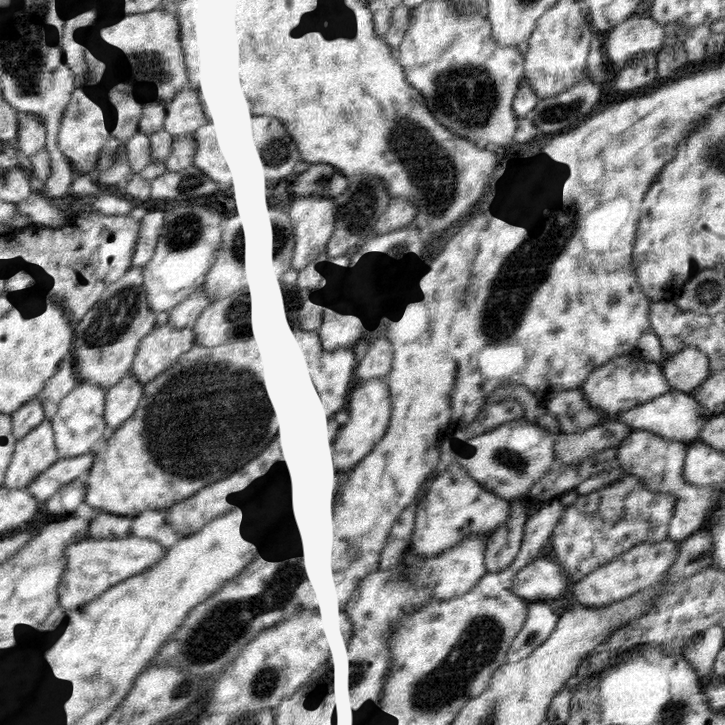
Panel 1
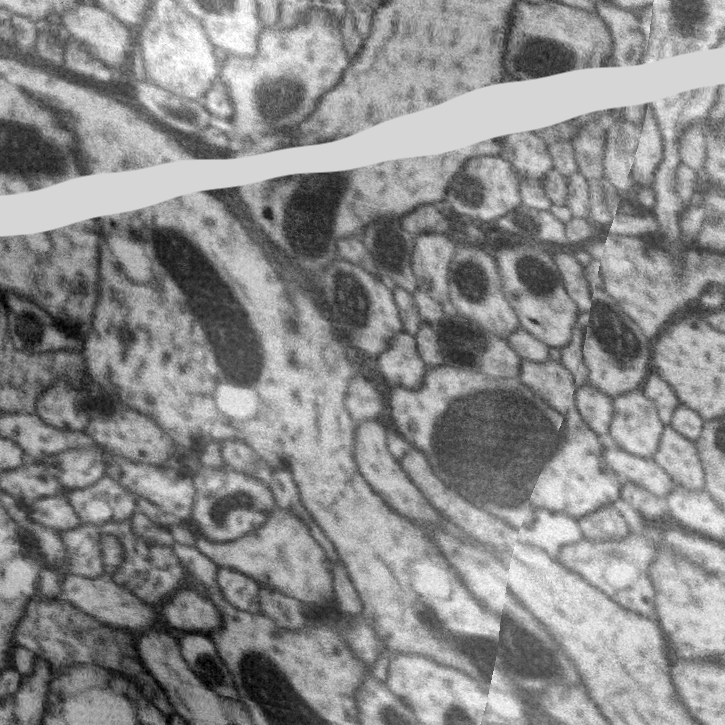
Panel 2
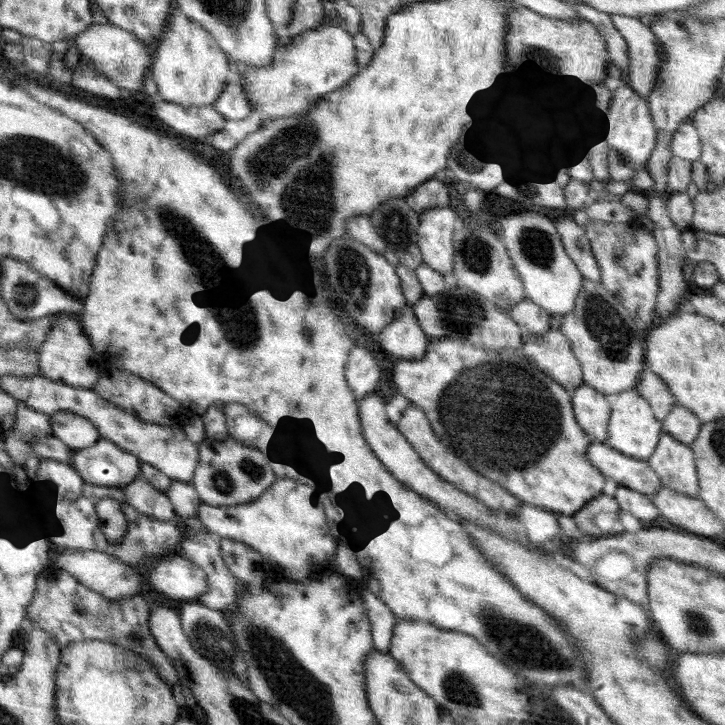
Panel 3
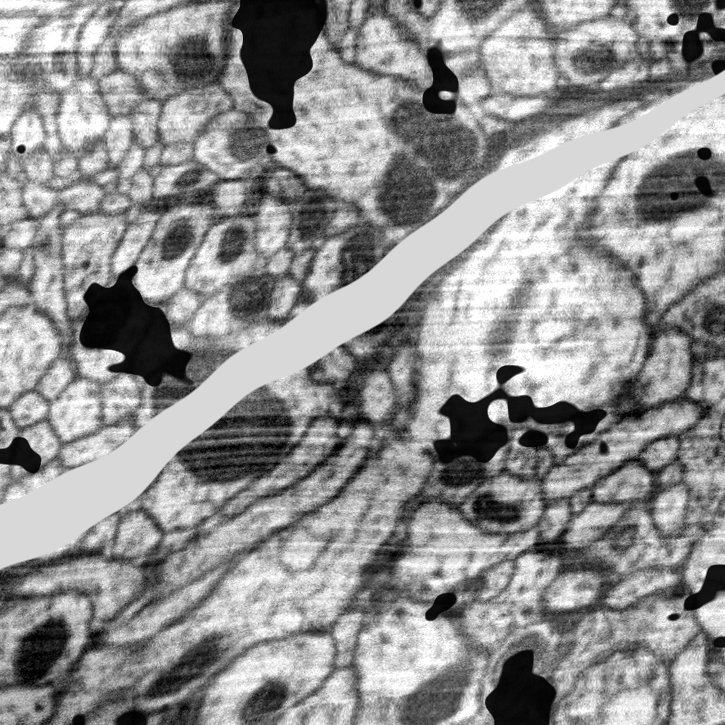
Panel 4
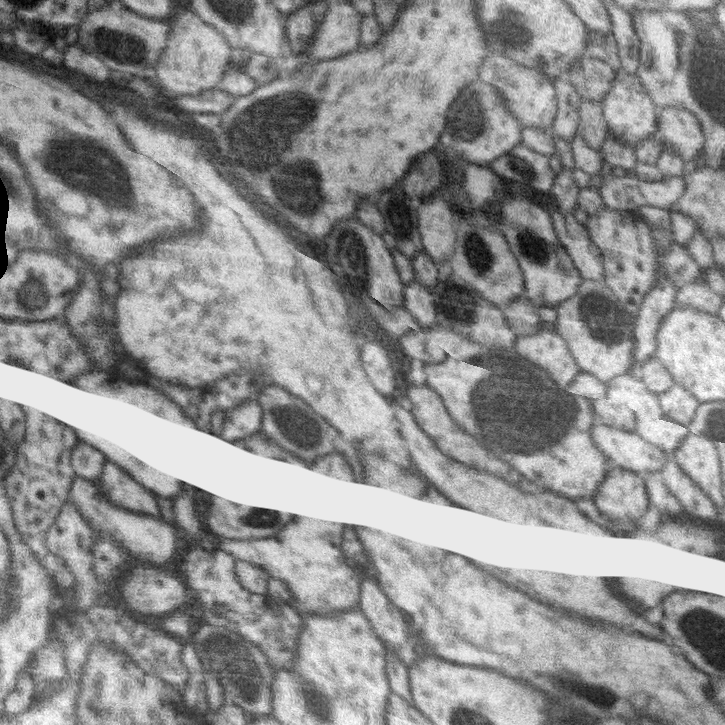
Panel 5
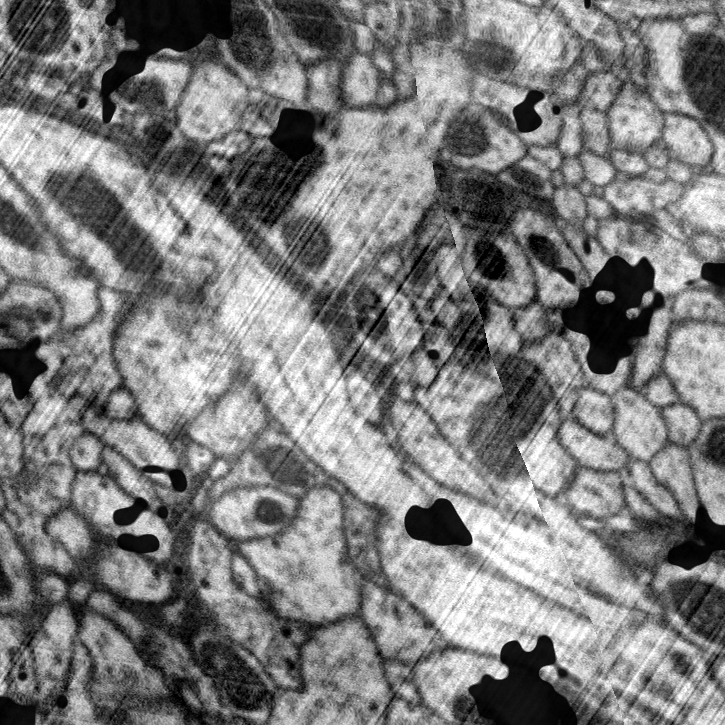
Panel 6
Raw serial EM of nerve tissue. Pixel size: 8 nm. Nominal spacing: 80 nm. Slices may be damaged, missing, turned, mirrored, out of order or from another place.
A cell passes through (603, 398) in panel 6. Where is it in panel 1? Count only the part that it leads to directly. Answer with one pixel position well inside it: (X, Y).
(122, 399)

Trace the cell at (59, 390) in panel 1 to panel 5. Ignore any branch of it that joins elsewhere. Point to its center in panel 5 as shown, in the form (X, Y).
(657, 379)

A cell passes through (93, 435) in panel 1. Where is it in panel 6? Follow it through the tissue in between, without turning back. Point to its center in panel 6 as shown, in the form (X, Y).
(640, 428)

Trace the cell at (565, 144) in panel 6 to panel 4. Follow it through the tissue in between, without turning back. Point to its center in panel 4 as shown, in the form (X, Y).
(145, 117)

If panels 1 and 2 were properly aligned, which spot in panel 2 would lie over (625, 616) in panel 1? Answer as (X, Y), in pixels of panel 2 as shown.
(111, 641)

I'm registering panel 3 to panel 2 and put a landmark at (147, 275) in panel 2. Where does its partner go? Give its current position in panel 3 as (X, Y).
(147, 246)

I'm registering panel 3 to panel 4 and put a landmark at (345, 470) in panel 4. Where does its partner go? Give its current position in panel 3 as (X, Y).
(389, 454)

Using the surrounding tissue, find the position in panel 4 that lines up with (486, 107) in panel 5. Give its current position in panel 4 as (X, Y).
(227, 132)

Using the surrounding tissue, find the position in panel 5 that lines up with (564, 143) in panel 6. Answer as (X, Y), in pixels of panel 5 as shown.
(562, 132)

